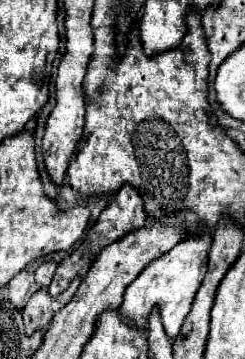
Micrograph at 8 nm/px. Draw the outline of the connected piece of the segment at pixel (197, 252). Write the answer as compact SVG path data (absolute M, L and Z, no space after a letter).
M194 236L194 240L182 240L178 242L166 256L160 256L158 260L152 260L140 274L138 278L126 288L124 292L124 302L120 306L122 318L128 324L138 324L146 328L148 324L148 314L152 312L154 306L160 308L162 314L162 324L166 328L166 334L170 338L176 338L182 326L182 320L190 312L192 300L200 288L200 282L208 270L208 252L210 252L212 236Z

